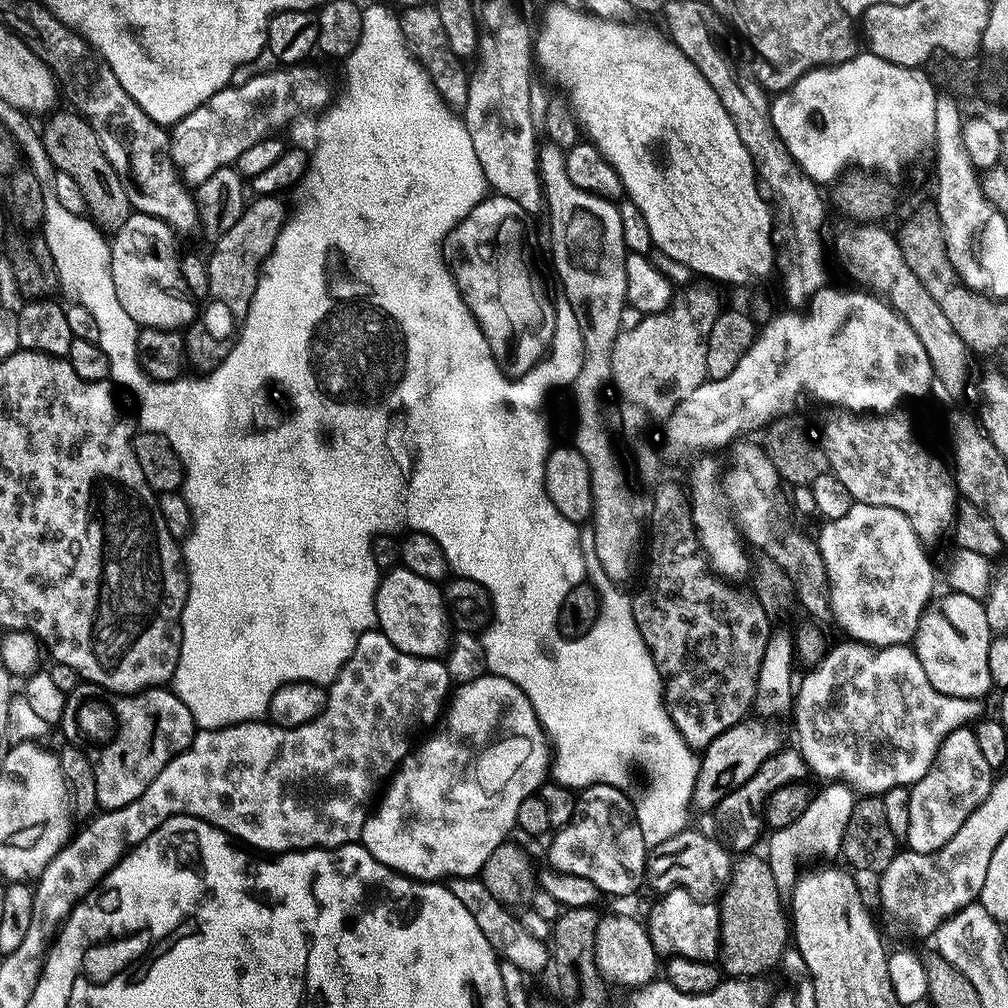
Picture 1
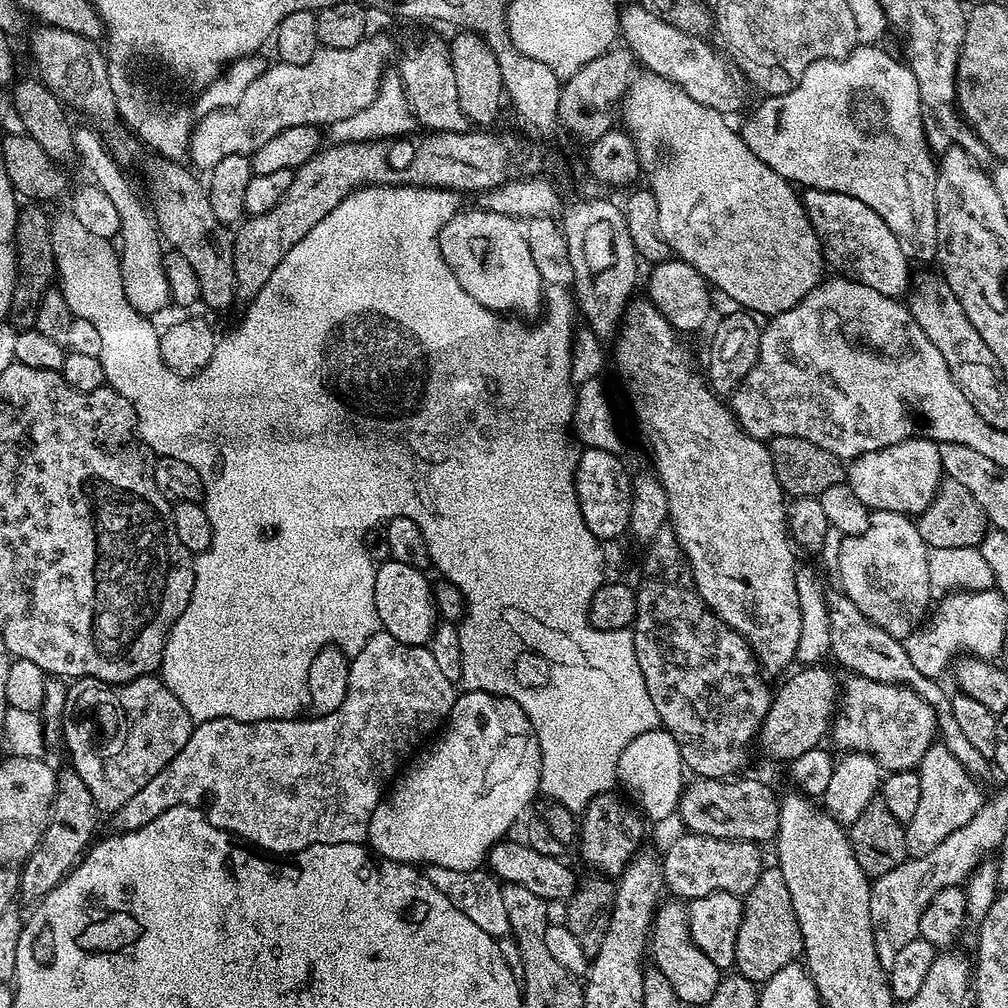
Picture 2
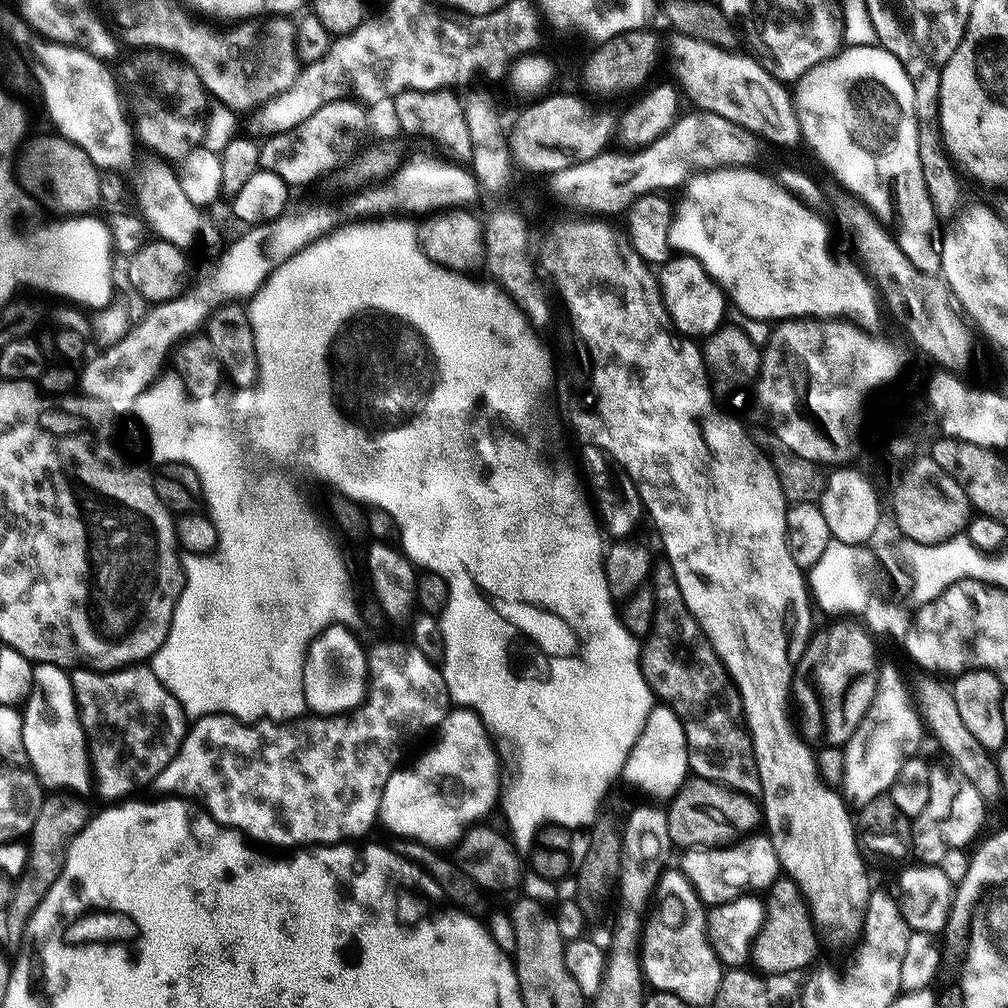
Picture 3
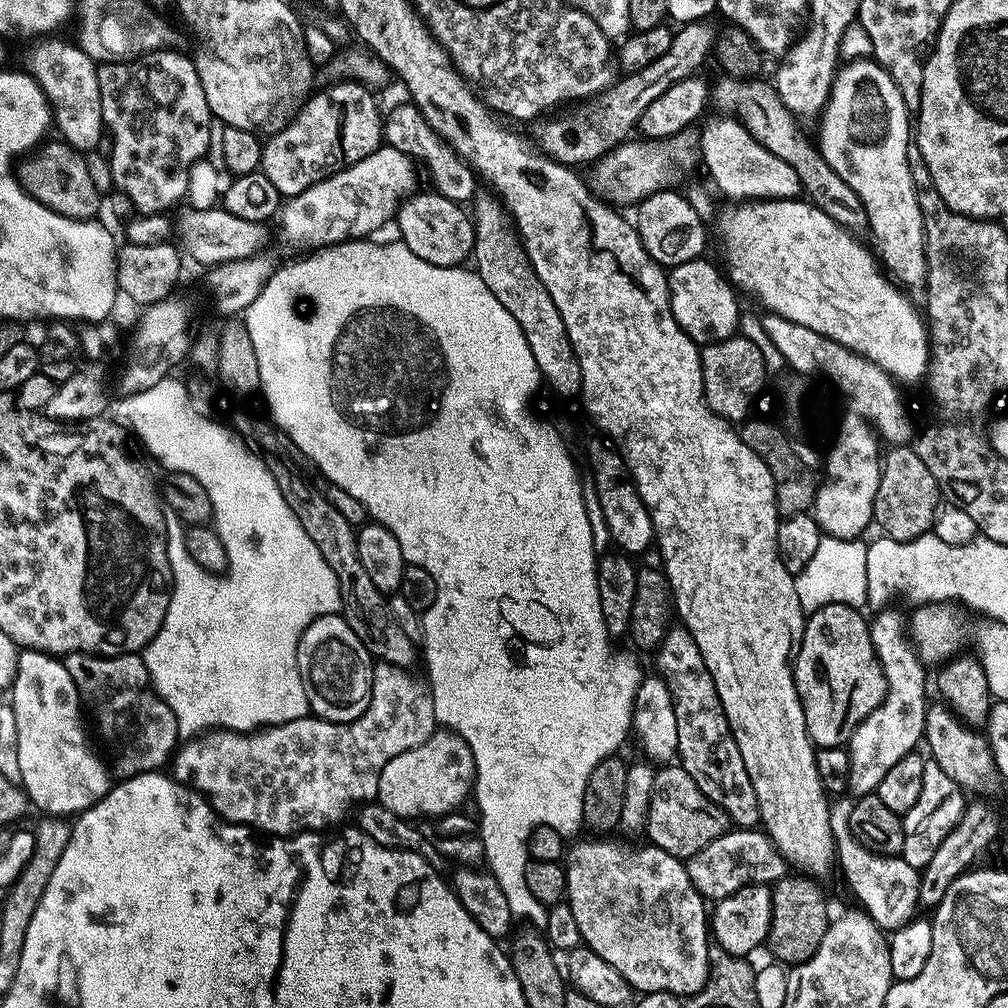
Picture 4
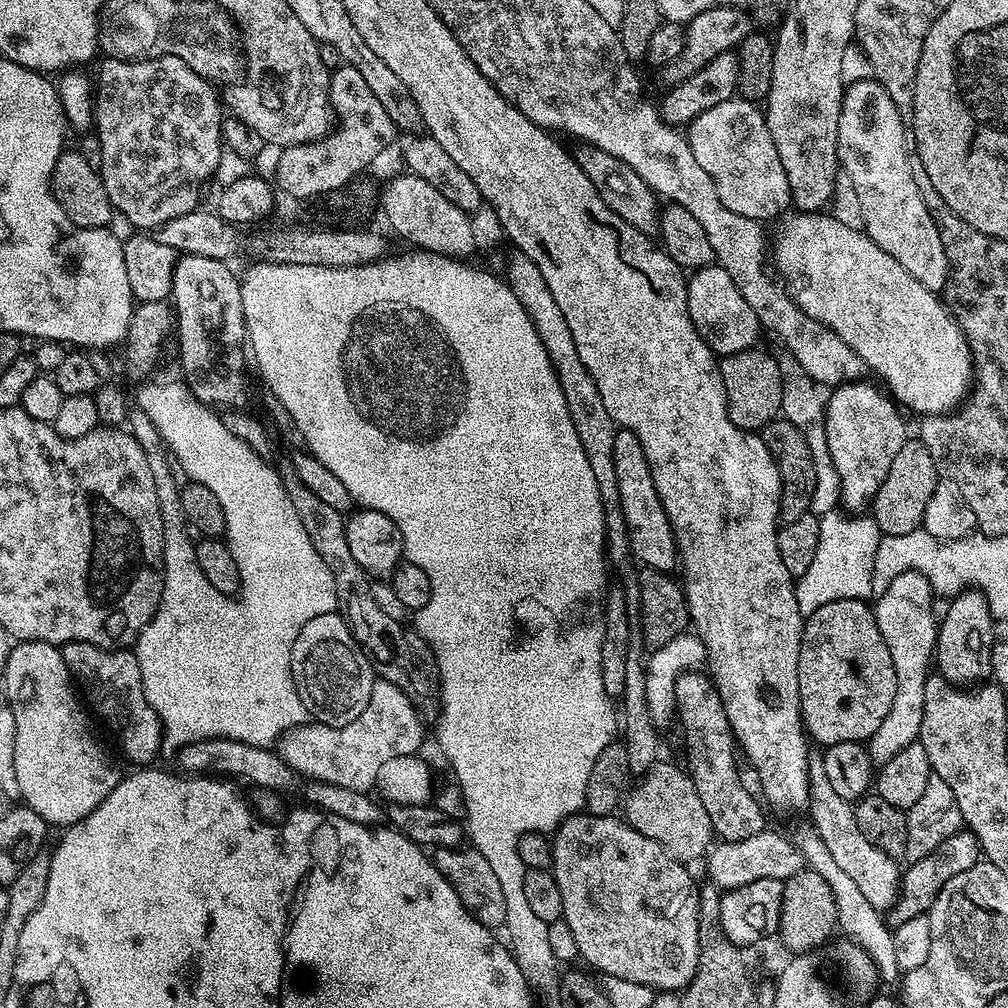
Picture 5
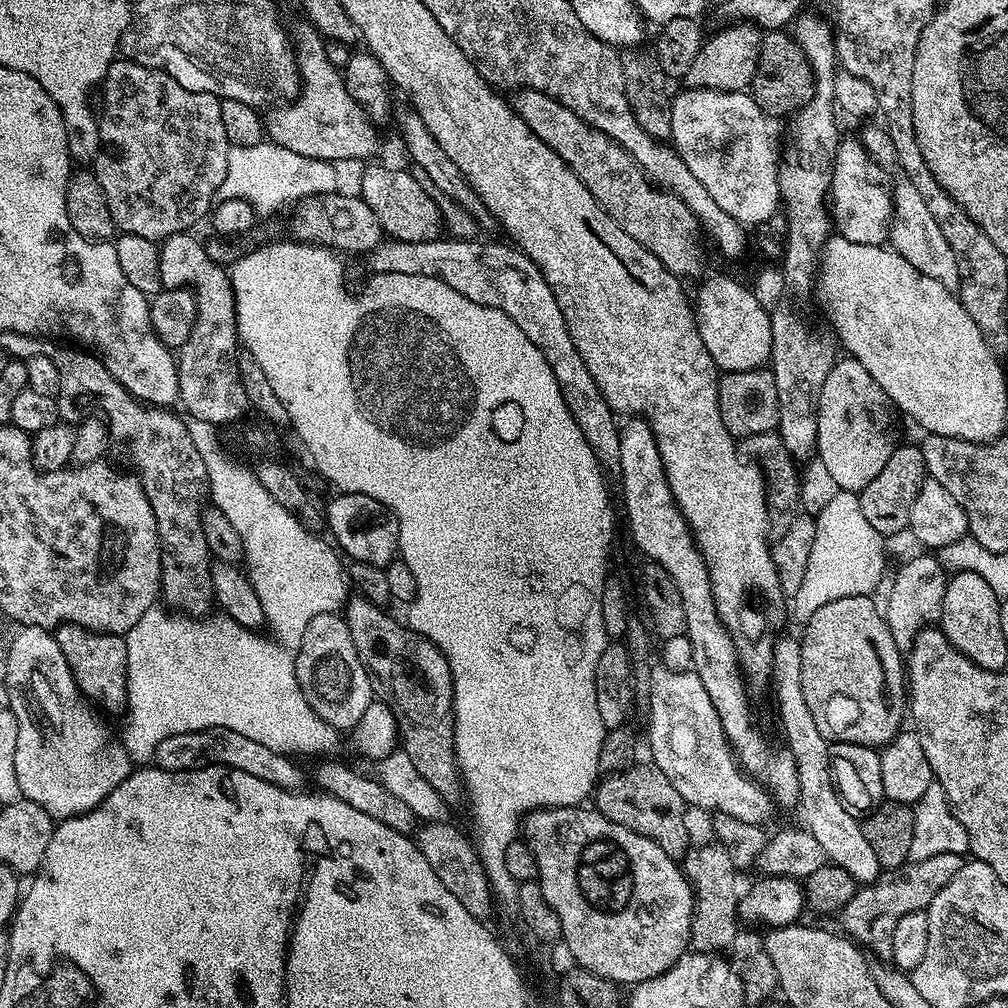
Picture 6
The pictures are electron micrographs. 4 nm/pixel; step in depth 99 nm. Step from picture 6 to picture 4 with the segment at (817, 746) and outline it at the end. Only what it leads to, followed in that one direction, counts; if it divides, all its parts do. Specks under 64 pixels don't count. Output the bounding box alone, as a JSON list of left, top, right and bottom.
[831,805,922,930]

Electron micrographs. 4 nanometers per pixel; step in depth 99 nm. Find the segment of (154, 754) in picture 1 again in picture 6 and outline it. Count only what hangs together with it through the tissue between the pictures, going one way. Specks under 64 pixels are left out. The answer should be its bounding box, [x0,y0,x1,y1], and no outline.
[54,624,127,712]

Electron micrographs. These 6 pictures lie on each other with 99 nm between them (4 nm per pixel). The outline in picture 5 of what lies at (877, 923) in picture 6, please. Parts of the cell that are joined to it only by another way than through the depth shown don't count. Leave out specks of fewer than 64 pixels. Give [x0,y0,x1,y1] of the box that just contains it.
[886,830,982,929]

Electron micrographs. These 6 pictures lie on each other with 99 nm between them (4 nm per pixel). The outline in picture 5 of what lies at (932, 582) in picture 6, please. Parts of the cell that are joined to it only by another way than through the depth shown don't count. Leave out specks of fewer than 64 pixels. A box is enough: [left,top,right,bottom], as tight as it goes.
[866,572,938,765]

